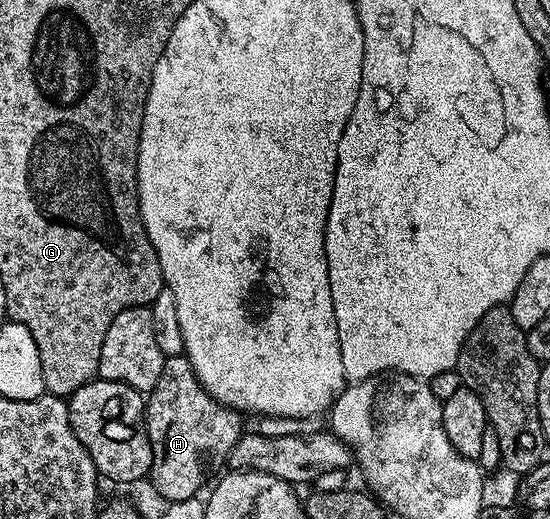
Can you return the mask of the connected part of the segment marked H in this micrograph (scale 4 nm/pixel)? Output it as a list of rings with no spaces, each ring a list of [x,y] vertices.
[[[187,355],[167,356],[162,365],[162,377],[158,385],[146,395],[146,422],[152,446],[152,487],[168,503],[195,499],[201,494],[200,482],[204,479],[204,459],[208,463],[224,463],[234,445],[245,434],[246,427],[240,424],[241,412],[225,407],[198,381]]]

